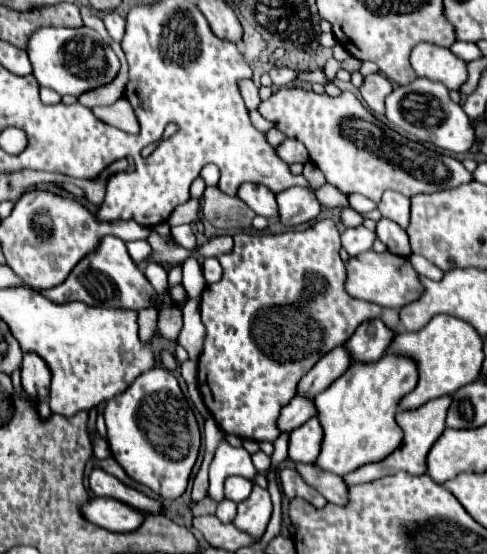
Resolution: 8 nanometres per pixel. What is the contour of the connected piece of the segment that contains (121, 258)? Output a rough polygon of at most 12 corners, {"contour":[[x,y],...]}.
{"contour":[[103,236],[49,300],[141,310],[155,290],[125,242]]}

